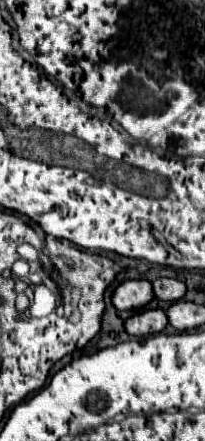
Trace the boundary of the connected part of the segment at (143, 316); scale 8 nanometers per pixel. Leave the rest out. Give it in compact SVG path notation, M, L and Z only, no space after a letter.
M147 309L131 315L125 321L125 331L133 337L155 335L155 333L161 333L165 327L167 327L167 315L163 309Z

